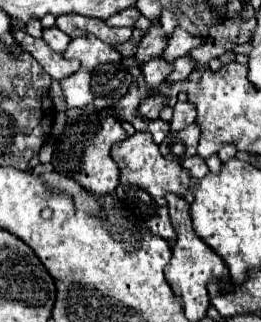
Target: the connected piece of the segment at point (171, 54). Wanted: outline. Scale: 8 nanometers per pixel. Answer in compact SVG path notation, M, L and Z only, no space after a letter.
M180 27L174 29L172 37L168 39L168 45L162 53L162 59L168 59L168 63L174 63L178 57L186 57L190 49L202 45L202 39L196 35L190 35L188 31L182 31Z

